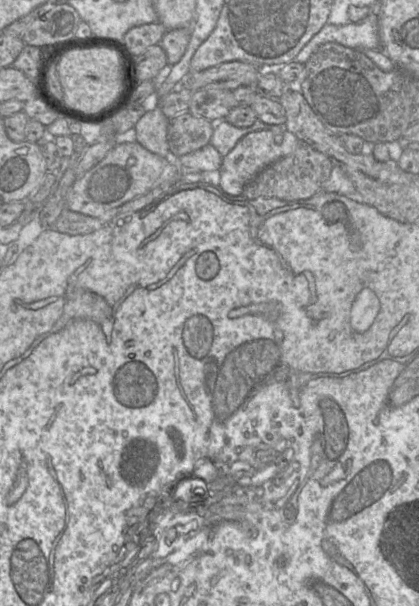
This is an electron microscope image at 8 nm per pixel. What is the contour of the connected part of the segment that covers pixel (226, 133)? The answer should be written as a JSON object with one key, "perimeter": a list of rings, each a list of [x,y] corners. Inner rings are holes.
{"perimeter":[[[258,119],[249,127],[235,127],[226,120],[220,120],[214,124],[214,131],[210,144],[220,153],[226,156],[245,135],[258,130],[270,130],[275,135],[283,135],[284,125],[266,124]]]}

